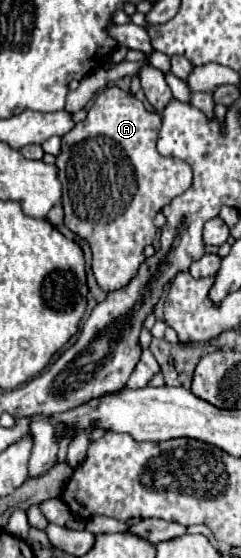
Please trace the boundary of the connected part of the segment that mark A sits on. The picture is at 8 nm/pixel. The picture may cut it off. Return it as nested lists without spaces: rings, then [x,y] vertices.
[[[108,86],[96,96],[86,120],[78,122],[62,136],[62,150],[56,156],[56,166],[60,168],[62,182],[62,206],[66,214],[64,224],[90,244],[92,270],[100,288],[106,292],[124,288],[124,284],[136,276],[136,268],[146,258],[142,250],[152,244],[156,236],[154,216],[172,198],[184,194],[192,184],[192,168],[186,162],[158,154],[156,140],[160,124],[162,116],[158,112],[148,112],[132,94],[120,90],[118,86]]]

